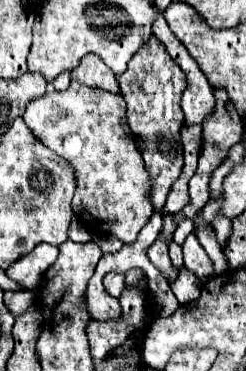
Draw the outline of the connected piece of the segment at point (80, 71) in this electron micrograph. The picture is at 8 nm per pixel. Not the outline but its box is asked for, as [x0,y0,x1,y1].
[71,54,119,92]

